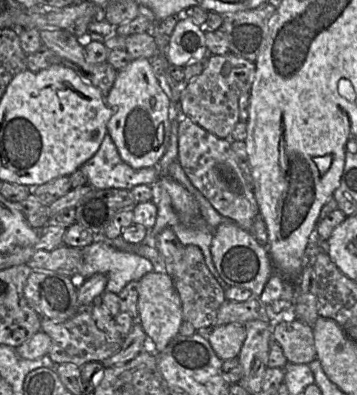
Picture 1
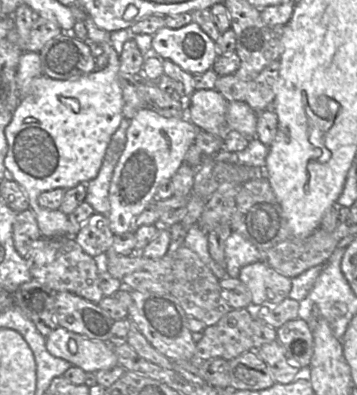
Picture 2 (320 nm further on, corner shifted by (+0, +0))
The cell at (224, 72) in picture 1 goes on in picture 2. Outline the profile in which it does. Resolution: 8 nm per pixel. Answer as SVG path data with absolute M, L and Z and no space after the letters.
M279 59L266 66L251 81L242 81L234 74L219 76L215 82L217 90L227 102L242 101L247 103L255 113L272 109L274 84L280 70Z

